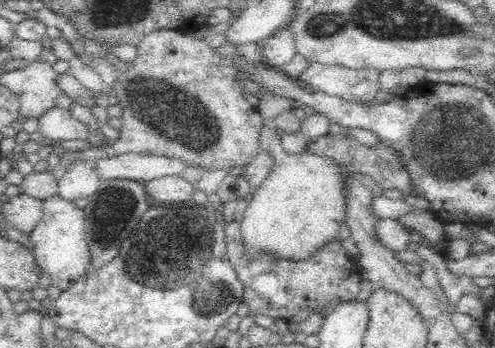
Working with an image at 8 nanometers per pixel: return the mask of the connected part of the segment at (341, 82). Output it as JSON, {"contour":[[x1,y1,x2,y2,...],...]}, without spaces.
{"contour":[[309,63,297,82,301,86,313,87,315,91,339,96,345,101,369,101,379,91,378,70,349,69,340,65,325,66]]}

